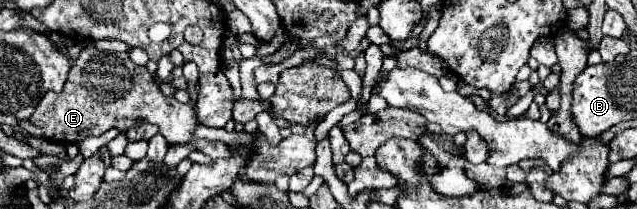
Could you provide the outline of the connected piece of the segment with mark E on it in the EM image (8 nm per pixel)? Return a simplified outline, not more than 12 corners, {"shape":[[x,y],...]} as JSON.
{"shape":[[86,46],[30,122],[56,144],[198,126],[128,54]]}

